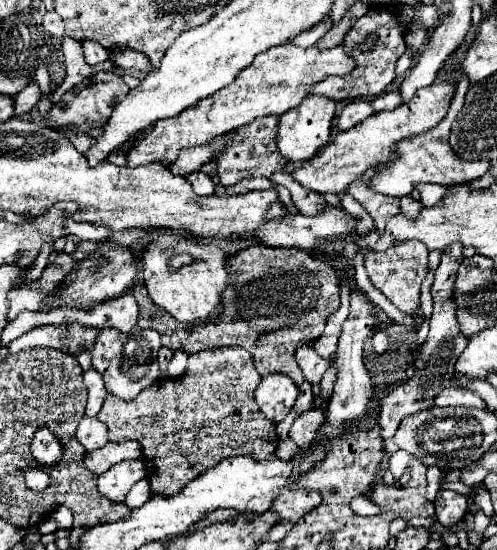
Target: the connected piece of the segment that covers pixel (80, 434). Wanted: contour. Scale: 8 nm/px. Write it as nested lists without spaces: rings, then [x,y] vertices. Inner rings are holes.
[[[83,416],[83,418],[81,418],[75,436],[77,436],[77,440],[87,448],[87,452],[97,450],[97,448],[101,448],[101,446],[107,444],[105,424],[99,422],[99,420],[93,418],[93,416]]]

